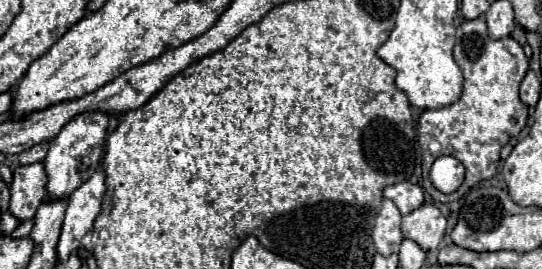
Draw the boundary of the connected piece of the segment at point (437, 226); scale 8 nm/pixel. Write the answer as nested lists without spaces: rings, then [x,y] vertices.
[[[424,202],[414,212],[402,218],[402,234],[404,238],[414,240],[424,250],[434,250],[442,242],[446,232],[444,214],[430,202]]]

